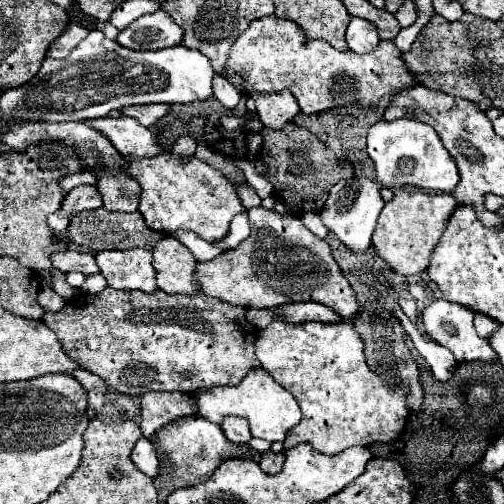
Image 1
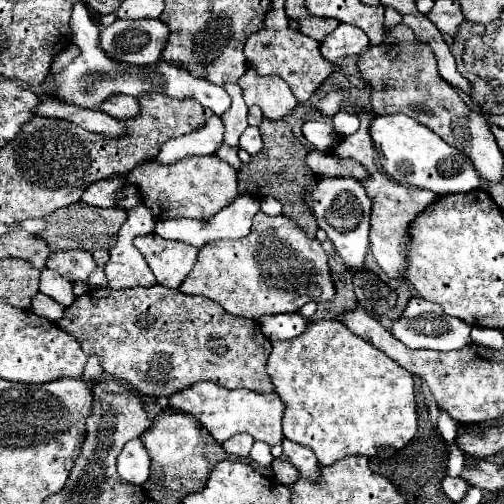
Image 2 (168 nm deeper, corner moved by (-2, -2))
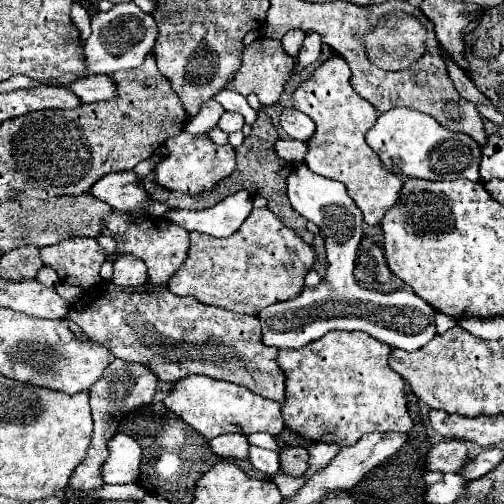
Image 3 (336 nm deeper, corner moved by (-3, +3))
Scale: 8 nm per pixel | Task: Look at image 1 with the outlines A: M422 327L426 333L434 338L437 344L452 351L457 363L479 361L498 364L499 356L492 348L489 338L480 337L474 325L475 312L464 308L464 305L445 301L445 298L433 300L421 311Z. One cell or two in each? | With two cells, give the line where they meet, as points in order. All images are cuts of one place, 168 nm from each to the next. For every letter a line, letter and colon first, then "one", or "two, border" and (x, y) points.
A: one

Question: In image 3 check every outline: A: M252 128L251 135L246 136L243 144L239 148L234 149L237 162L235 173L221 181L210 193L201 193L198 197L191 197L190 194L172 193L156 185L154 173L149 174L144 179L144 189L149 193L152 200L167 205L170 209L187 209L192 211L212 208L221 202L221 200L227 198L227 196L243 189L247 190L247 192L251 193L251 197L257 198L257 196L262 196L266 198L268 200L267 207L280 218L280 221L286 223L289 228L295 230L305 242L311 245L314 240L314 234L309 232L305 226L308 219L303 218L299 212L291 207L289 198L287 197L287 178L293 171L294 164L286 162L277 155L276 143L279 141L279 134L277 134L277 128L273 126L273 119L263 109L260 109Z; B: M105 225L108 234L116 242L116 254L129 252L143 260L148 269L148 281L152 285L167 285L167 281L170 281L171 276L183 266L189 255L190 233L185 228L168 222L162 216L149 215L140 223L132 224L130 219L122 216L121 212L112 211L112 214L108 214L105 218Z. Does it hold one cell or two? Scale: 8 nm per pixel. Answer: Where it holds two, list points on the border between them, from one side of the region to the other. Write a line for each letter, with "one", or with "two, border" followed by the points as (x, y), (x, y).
A: one
B: one

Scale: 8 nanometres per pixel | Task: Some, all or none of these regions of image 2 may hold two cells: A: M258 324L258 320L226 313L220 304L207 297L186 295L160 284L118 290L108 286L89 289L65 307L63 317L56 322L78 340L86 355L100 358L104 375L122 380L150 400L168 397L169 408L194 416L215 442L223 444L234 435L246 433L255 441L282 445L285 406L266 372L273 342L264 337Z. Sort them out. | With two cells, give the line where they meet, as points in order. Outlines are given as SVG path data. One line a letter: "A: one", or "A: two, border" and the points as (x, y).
A: two, border (274, 393), (260, 393), (248, 388), (230, 389), (203, 380), (174, 392), (169, 398)

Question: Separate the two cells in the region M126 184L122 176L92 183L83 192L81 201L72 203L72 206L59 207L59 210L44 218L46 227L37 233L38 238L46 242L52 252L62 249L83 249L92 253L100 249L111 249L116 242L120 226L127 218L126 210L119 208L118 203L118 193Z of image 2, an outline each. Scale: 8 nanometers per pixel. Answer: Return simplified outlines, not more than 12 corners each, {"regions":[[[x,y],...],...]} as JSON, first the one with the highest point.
{"regions":[[[122,176],[87,187],[81,202],[93,207],[119,208]],[[77,201],[44,218],[53,251],[111,249],[127,212]]]}

